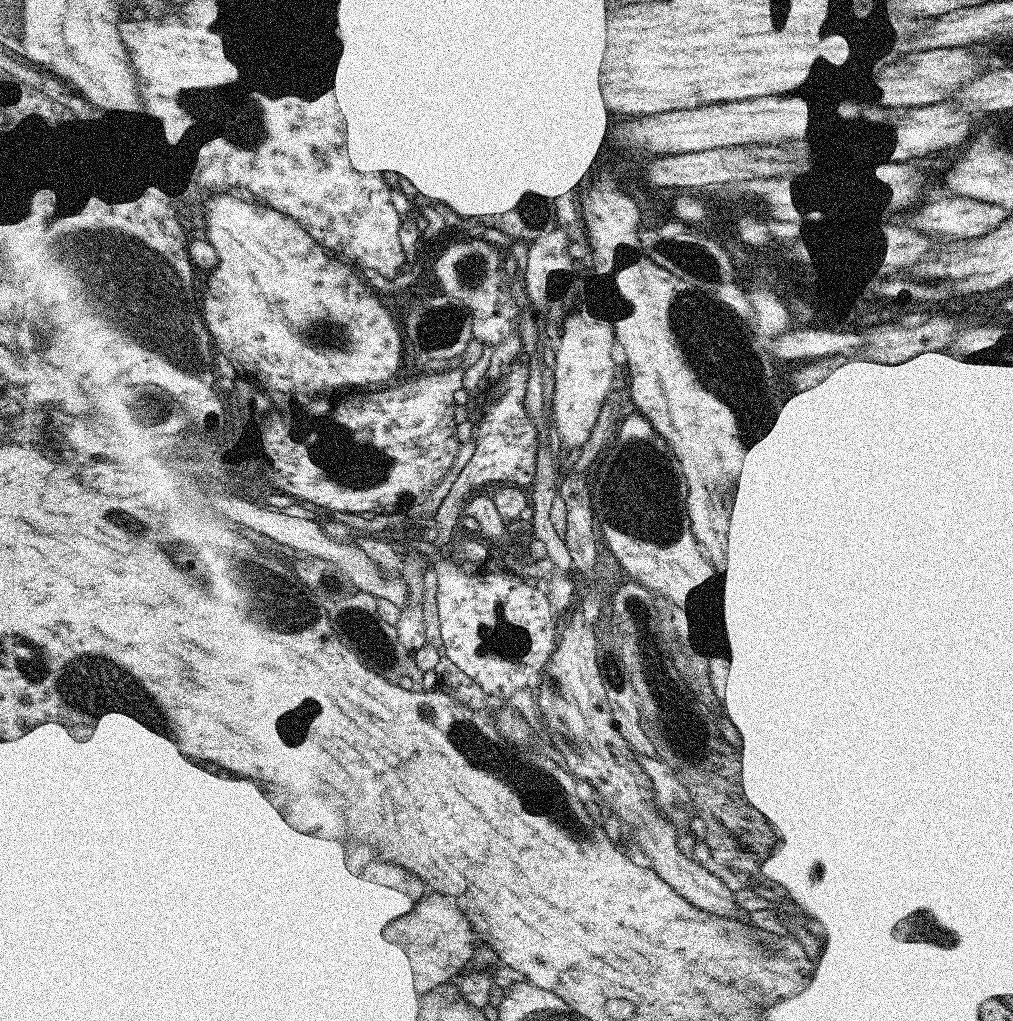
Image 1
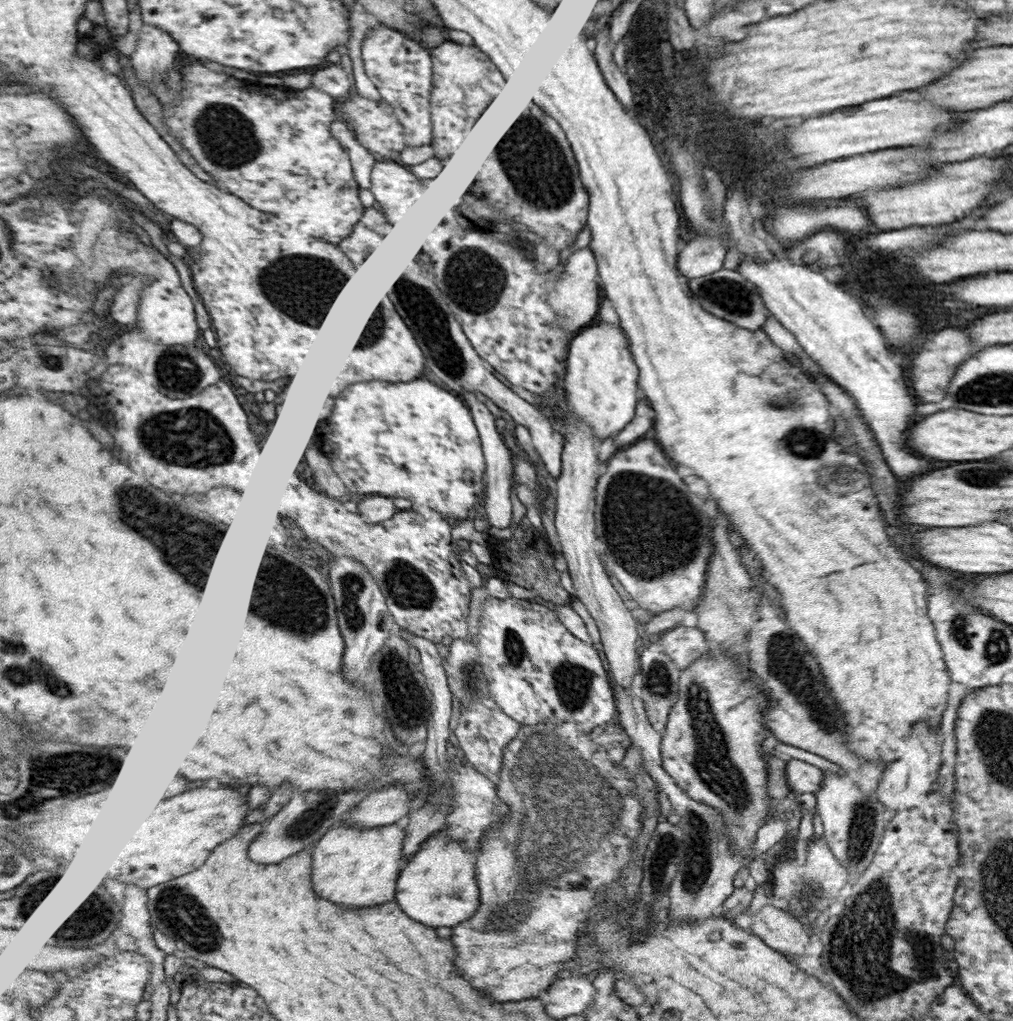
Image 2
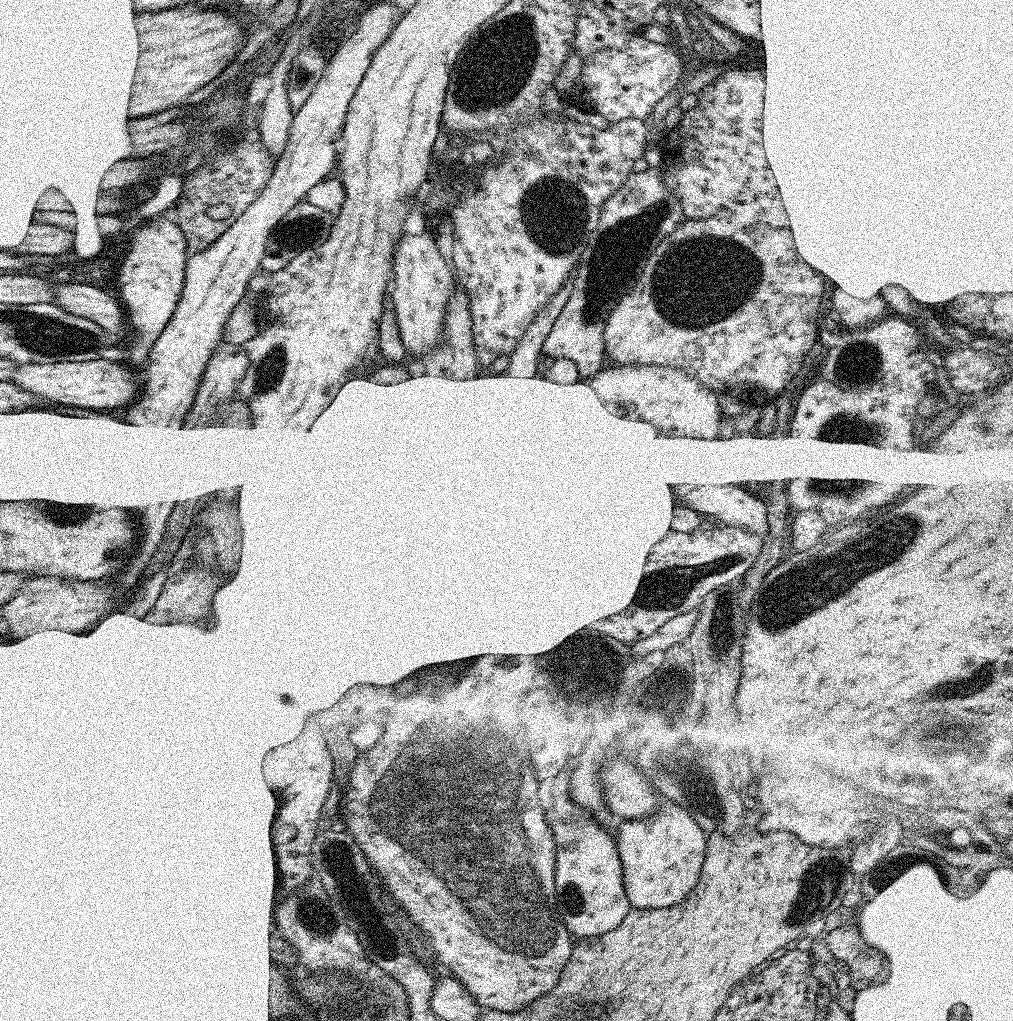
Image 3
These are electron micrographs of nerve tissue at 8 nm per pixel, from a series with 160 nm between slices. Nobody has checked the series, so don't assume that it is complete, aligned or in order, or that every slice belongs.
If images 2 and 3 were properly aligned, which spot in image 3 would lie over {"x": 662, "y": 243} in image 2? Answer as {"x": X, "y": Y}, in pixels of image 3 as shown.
{"x": 363, "y": 163}

